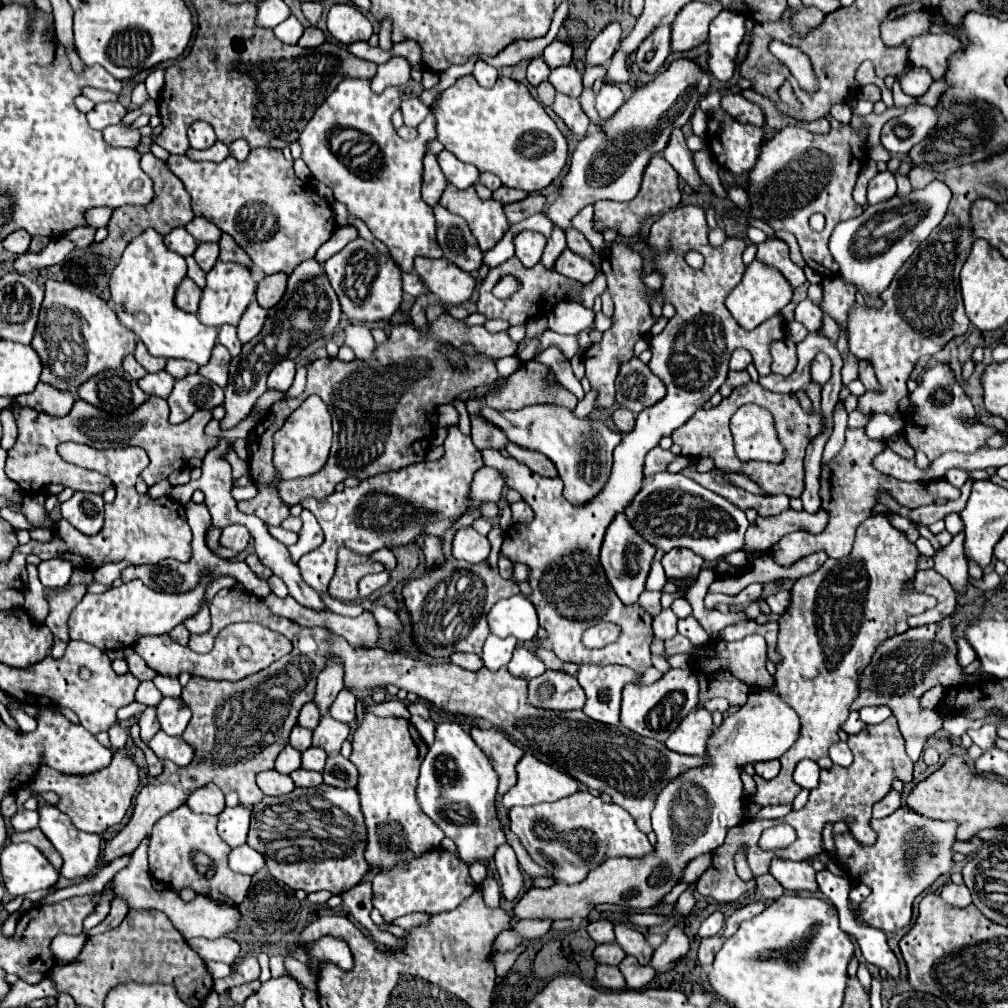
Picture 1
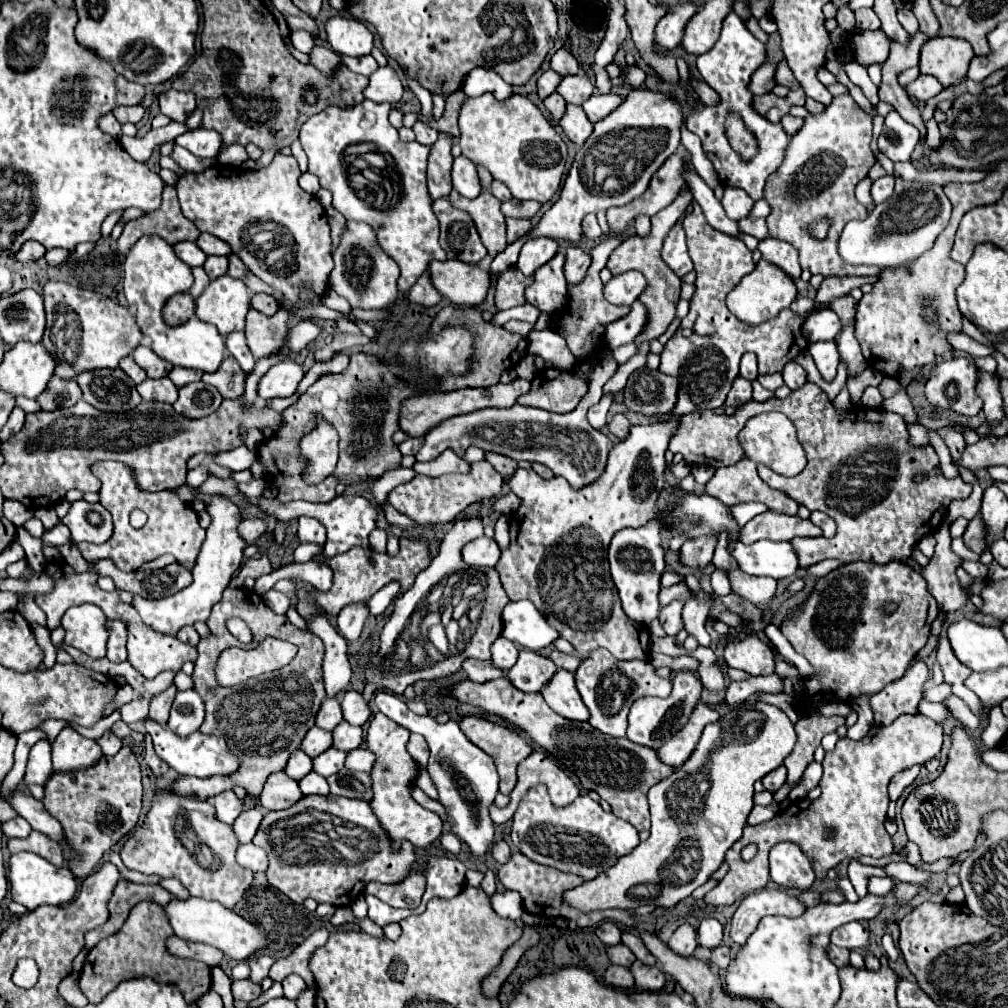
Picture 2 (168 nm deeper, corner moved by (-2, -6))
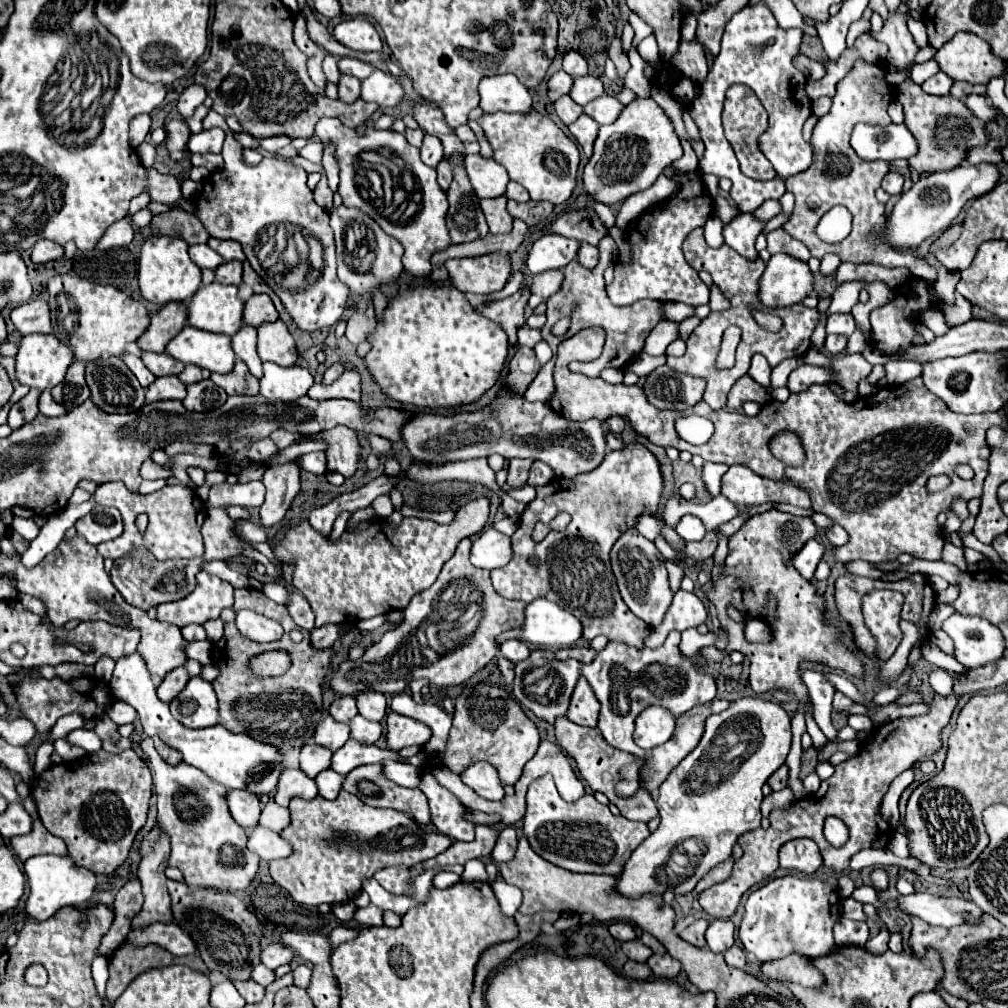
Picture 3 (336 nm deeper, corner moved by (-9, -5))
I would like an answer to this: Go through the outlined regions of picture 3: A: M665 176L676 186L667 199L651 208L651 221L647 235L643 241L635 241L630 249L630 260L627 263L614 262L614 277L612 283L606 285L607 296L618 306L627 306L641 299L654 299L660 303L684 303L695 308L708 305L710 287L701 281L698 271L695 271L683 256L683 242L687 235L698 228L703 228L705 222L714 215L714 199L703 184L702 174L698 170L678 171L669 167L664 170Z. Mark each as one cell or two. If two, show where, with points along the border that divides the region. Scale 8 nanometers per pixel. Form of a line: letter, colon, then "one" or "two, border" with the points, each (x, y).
A: one

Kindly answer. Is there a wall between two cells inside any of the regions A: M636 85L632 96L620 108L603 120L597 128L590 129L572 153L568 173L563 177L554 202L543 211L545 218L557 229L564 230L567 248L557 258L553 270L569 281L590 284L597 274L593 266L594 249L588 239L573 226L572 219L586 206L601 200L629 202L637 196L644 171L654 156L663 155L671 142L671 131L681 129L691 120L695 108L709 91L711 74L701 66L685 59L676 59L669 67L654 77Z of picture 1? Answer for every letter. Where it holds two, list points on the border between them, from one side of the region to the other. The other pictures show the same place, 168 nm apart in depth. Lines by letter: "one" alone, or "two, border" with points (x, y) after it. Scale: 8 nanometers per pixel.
A: two, border (567, 246), (579, 254), (591, 261)

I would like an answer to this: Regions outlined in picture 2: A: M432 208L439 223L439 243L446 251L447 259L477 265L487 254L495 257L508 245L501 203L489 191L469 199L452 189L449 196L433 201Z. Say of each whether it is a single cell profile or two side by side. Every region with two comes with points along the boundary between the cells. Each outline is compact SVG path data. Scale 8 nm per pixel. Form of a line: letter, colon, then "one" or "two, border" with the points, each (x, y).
A: two, border (447, 197), (446, 199), (451, 204), (462, 209), (472, 220), (481, 244), (487, 253)

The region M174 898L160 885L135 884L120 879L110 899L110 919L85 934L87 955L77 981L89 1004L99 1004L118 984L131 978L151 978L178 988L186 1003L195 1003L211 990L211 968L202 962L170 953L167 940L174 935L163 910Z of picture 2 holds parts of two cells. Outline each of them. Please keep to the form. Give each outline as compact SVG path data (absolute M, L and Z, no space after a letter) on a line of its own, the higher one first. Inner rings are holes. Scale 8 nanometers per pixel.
M120 879L110 899L110 919L99 928L95 928L85 934L84 948L90 951L96 946L98 941L108 938L108 936L121 930L122 925L128 919L130 910L136 904L149 900L149 902L154 902L164 907L173 898L174 895L171 895L160 885L135 884L132 881Z
M149 900L136 904L121 930L98 941L94 948L87 951L82 971L79 971L79 991L83 992L89 1004L99 1004L120 982L131 978L151 978L160 984L177 987L186 1003L198 1002L211 990L211 968L202 962L179 958L170 953L167 940L172 935L174 932L163 906Z

